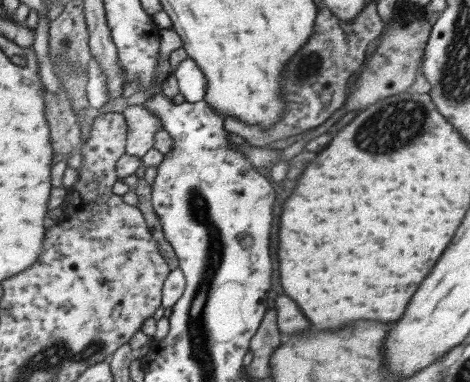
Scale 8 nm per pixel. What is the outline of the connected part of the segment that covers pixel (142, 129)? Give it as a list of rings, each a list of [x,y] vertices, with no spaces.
[[[131,106],[121,114],[126,122],[126,141],[124,152],[141,158],[147,149],[152,148],[153,133],[162,129],[158,118],[143,106]]]

